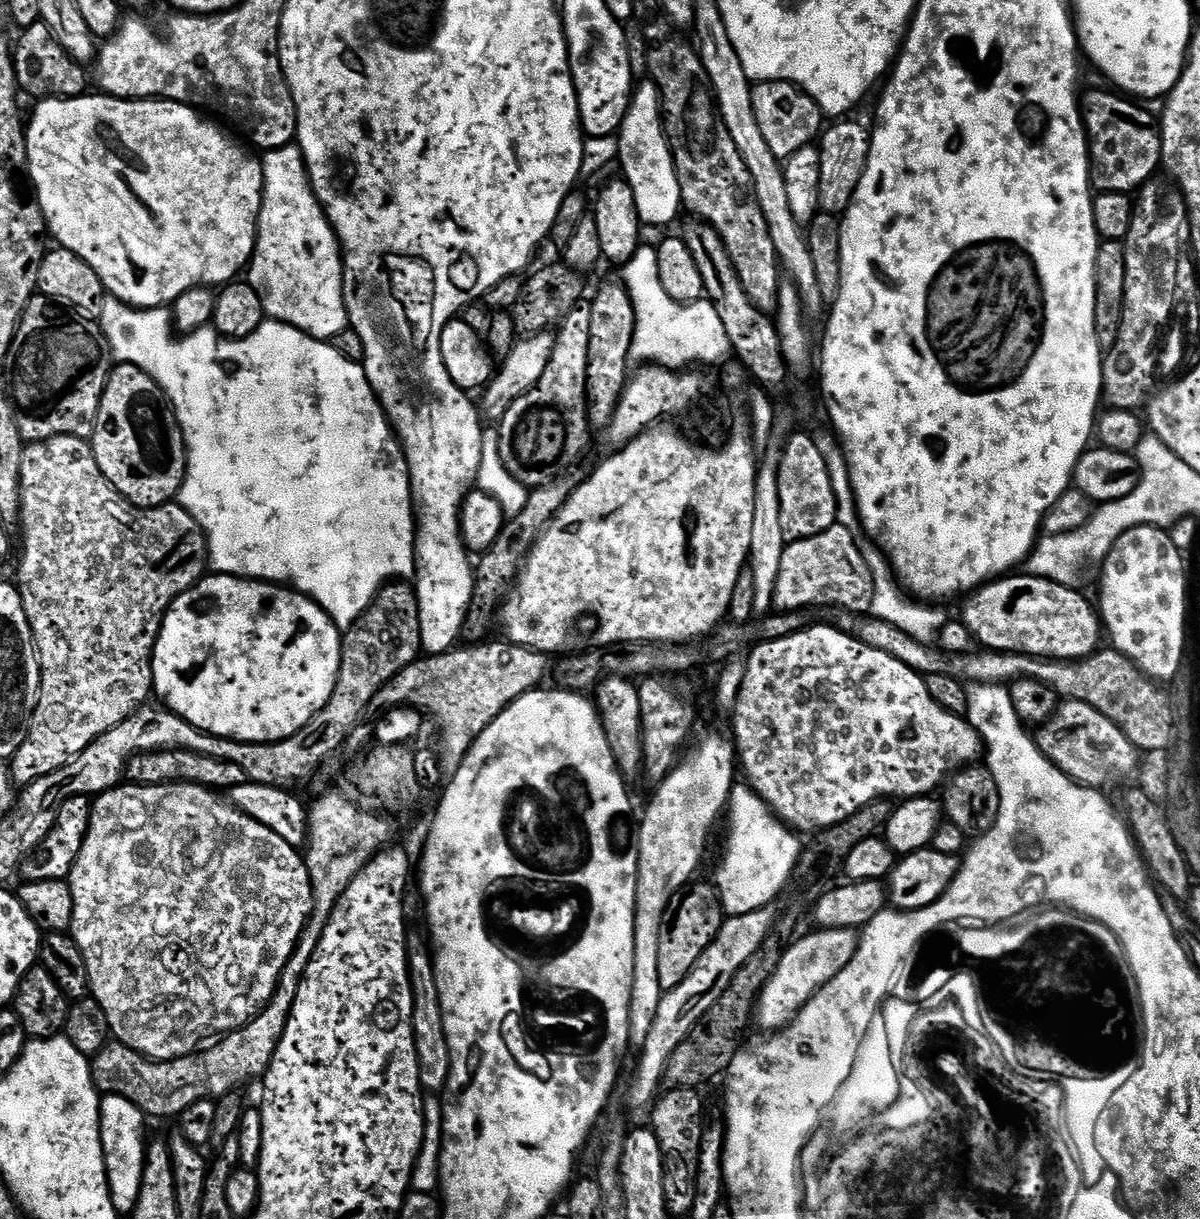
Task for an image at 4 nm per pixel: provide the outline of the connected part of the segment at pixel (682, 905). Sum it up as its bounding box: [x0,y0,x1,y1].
[655,883,726,992]

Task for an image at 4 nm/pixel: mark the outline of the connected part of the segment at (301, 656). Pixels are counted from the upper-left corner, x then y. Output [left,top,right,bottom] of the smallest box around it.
[150,575,338,744]

